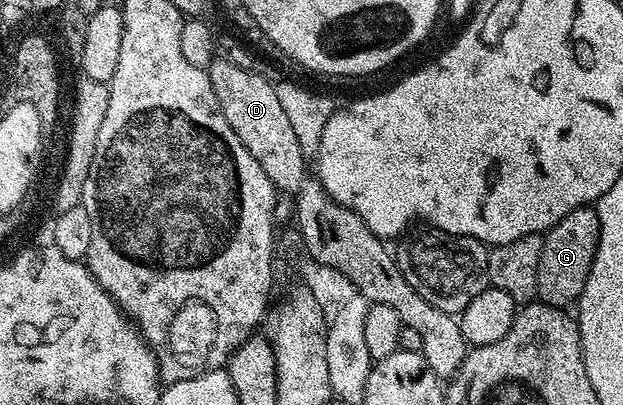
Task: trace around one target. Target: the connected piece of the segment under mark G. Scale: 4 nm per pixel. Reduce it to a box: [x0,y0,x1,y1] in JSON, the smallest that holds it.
[537,206,599,309]

